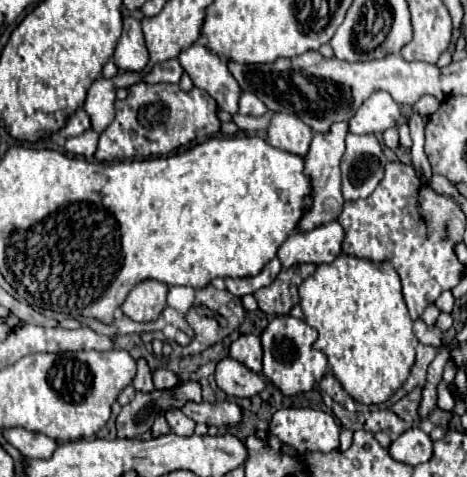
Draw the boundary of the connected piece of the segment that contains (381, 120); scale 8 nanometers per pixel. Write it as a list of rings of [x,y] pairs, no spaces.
[[[387,92],[371,94],[357,114],[349,120],[351,134],[383,134],[387,128],[393,128],[401,118],[397,102]]]

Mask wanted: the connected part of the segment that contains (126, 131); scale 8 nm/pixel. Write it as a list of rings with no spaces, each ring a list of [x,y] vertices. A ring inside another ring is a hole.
[[[137,82],[127,88],[127,98],[115,102],[115,120],[101,132],[99,146],[95,152],[95,158],[99,162],[111,162],[121,158],[133,158],[133,156],[165,156],[179,146],[187,146],[191,142],[199,142],[203,138],[211,138],[219,134],[221,122],[217,118],[217,102],[203,90],[193,88],[191,92],[183,92],[177,84],[147,84]]]

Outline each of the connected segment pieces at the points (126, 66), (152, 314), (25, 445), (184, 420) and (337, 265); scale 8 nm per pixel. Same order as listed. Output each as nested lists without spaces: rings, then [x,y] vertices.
[[[131,16],[123,20],[123,34],[115,48],[113,60],[121,70],[127,70],[127,72],[139,72],[149,62],[139,20]]]
[[[157,280],[139,282],[125,298],[121,310],[135,322],[157,320],[163,308],[167,306],[167,290],[167,284]]]
[[[9,428],[3,430],[3,436],[9,444],[13,444],[25,458],[41,458],[49,460],[57,448],[57,442],[41,432],[29,432],[25,428]]]
[[[171,408],[171,410],[167,410],[165,418],[167,418],[167,424],[173,434],[177,434],[177,436],[191,436],[193,434],[195,422],[191,418],[187,418],[181,410]]]
[[[339,254],[331,264],[319,264],[315,274],[303,280],[303,284],[299,286],[299,296],[305,322],[319,332],[315,348],[327,356],[329,368],[341,382],[343,390],[361,404],[387,402],[393,392],[403,386],[415,362],[413,320],[407,314],[407,306],[401,294],[401,282],[391,264],[377,264],[371,260]]]

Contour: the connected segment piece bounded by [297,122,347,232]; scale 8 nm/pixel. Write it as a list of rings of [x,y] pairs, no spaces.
[[[337,122],[331,126],[329,134],[315,134],[311,142],[311,150],[305,158],[305,172],[307,178],[311,180],[311,198],[313,204],[307,212],[303,212],[297,228],[301,232],[309,232],[317,226],[329,224],[339,218],[339,212],[343,210],[343,194],[341,194],[341,172],[339,172],[339,162],[345,152],[345,134],[347,134],[347,122]]]

